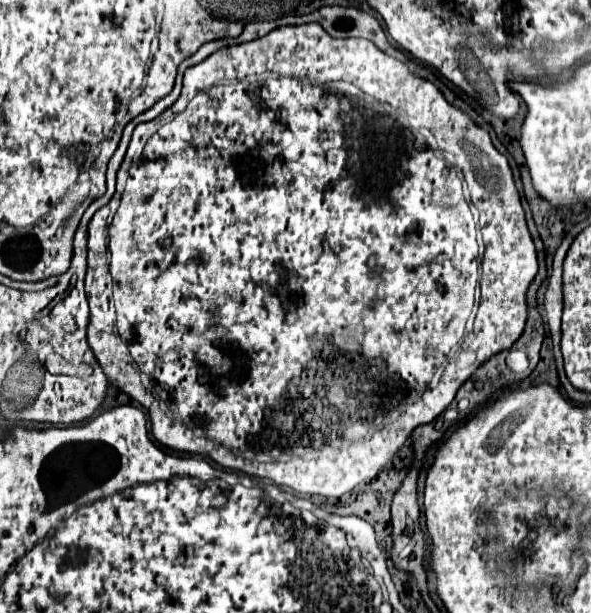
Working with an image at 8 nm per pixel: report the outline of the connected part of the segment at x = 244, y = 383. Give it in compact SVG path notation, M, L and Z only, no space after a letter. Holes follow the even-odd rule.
M309 23L309 25L295 25L295 27L277 27L277 29L273 29L273 31L271 31L271 33L269 33L269 35L265 35L265 37L261 37L261 39L257 39L257 41L249 41L249 43L241 43L241 45L231 45L231 47L225 47L225 49L219 49L219 51L215 51L215 53L211 53L211 55L209 55L209 57L207 57L207 59L205 59L205 61L201 61L201 63L197 63L197 65L193 65L193 67L189 67L189 69L187 69L187 71L185 71L185 79L183 79L183 91L181 91L181 97L179 97L179 99L177 99L177 103L175 103L175 105L173 105L173 107L171 107L171 109L167 109L167 111L164 111L164 112L163 112L163 113L161 113L161 115L159 115L159 117L157 117L157 119L154 119L154 120L152 120L152 121L148 121L148 122L144 122L144 123L140 123L140 124L139 124L139 125L137 125L137 127L136 127L136 128L135 128L135 129L134 129L134 131L133 131L133 134L132 134L132 138L131 138L131 141L130 141L130 143L129 143L129 146L128 146L128 149L127 149L127 152L126 152L126 155L125 155L125 157L124 157L124 160L123 160L123 162L122 162L122 164L121 164L121 167L120 167L120 169L119 169L119 171L118 171L118 174L128 174L128 170L129 170L129 179L127 179L127 185L125 185L125 193L123 193L123 199L121 199L121 205L119 205L119 204L120 204L120 198L121 198L121 196L122 196L122 194L121 194L121 193L119 193L119 192L117 192L117 193L115 193L115 194L114 194L114 196L113 196L113 197L115 197L115 195L119 195L119 199L117 199L117 205L115 205L115 209L113 209L113 211L111 211L111 213L115 213L115 212L116 212L116 210L117 210L117 213L115 213L115 217L113 217L113 221L111 221L111 245L109 245L109 251L111 251L111 275L113 275L113 280L111 280L111 277L109 277L109 275L107 275L107 274L108 274L108 271L109 271L109 265L108 265L108 263L107 263L107 251L108 251L108 238L109 238L109 235L108 235L108 226L109 226L109 225L108 225L108 217L107 217L107 227L103 227L103 223L99 223L99 227L89 227L89 241L87 241L87 247L89 247L89 257L87 257L87 277L85 277L85 291L87 291L87 299L89 299L89 307L91 307L91 321L89 321L89 327L87 327L87 341L89 341L89 347L91 347L91 349L93 349L93 353L95 353L95 357L97 357L97 361L99 361L99 363L101 363L101 367L103 367L103 371L105 371L105 375L107 375L107 377L109 377L109 381L111 381L111 383L113 383L113 385L117 385L117 387L119 387L119 389L123 389L123 391L125 391L125 393L129 393L129 395L131 395L131 397L133 397L133 399L135 399L135 401L139 401L139 403L141 403L141 405L143 405L143 407L147 407L147 411L149 411L149 419L151 419L151 431L153 431L153 437L155 437L155 439L157 439L157 441L159 441L159 443L161 443L161 445L165 445L165 447L169 447L169 449L175 449L175 451L187 451L187 453L193 453L193 455L205 455L205 457L211 457L211 459L213 459L213 461L215 461L215 463L219 463L219 465L221 465L221 467L227 467L227 469L233 469L233 471L241 471L241 473L247 473L247 475L253 475L253 477L263 477L263 479L271 479L271 481L273 481L273 483L277 483L277 485L285 485L285 487L291 487L291 489L293 489L293 491L297 491L297 493L309 493L309 495L323 495L323 497L341 497L341 495L343 495L343 493L347 493L347 491L351 491L351 489L353 489L353 487L357 487L357 485L359 485L359 483L369 483L369 481L371 481L371 479L375 479L375 477L377 477L377 473L379 473L379 471L381 471L381 469L383 469L383 467L385 467L385 465L387 465L387 463L389 463L389 461L391 461L391 459L393 459L393 457L395 457L395 455L397 455L397 453L399 453L399 449L401 449L401 447L403 447L403 445L405 445L405 441L407 441L407 439L409 439L409 435L411 435L411 433L413 433L413 429L415 429L415 427L419 427L419 425L423 425L423 423L431 423L431 421L433 421L433 419L435 419L435 417L437 417L437 415L439 415L439 413L441 413L441 411L443 411L443 409L445 409L445 407L447 407L447 405L449 405L449 403L451 403L451 401L453 401L453 399L455 399L455 393L457 393L457 391L459 391L459 387L461 387L461 385L463 385L463 383L465 383L465 381L467 381L467 379L471 379L471 375L473 375L473 373L475 373L475 371L477 371L477 369L479 369L479 367L481 367L481 365L483 365L483 363L485 363L485 361L487 361L487 359L491 359L491 357L493 357L493 355L497 355L497 353L501 353L501 351L507 351L507 349L511 349L511 347L513 347L513 343L515 343L515 341L517 341L517 339L519 339L519 337L521 337L521 333L523 333L523 325L525 325L525 303L523 303L523 301L525 301L525 293L527 293L527 287L529 287L529 283L531 283L531 281L533 281L533 277L535 277L535 275L537 275L537 255L535 255L535 245L533 245L533 239L531 239L531 233L529 233L529 229L527 229L527 223L525 223L525 213L523 213L523 207L521 207L521 199L519 199L519 193L517 193L517 189L515 189L515 183L513 183L513 175L511 175L511 167L509 167L509 163L507 163L507 159L505 159L505 157L503 157L503 155L501 155L501 153L499 153L499 151L497 151L497 149L495 149L495 147L493 147L493 143L491 143L491 137L489 137L489 133L487 133L487 131L483 131L483 129L481 129L481 127L477 127L477 125L475 125L475 123L473 123L473 121L471 121L471 119L469 119L469 117L467 117L467 115L465 115L465 113L463 113L463 111L461 111L461 109L457 109L457 107L453 107L453 105L449 105L449 103L447 103L447 101L445 101L445 97L443 97L443 95L441 95L441 91L439 91L439 89L437 89L437 87L435 87L435 85L433 85L433 83L431 83L431 81L425 81L425 79L421 79L421 77L415 77L415 75L413 75L413 73L409 73L409 69L407 69L407 65L405 65L405 63L401 63L401 61L397 61L397 59L393 59L393 57L389 57L389 55L385 55L385 53L383 53L383 51L379 51L379 49L377 49L377 47L375 47L375 45L373 45L373 43L371 43L371 41L367 41L367 39L333 39L333 37L331 37L331 35L327 35L327 33L325 33L325 31L323 31L323 27L319 27L319 25L317 25L317 23ZM142 380L151 380L151 381L153 381L153 385L155 385L155 393L157 393L157 395L159 395L159 399L161 399L161 401L163 401L163 403L165 403L165 405L167 405L167 409L169 409L169 411L171 411L171 413L173 413L173 417L167 417L167 415L165 415L165 413L163 413L163 411L161 411L161 407L159 407L159 401L157 401L157 399L155 399L155 397L153 397L153 395L151 395L151 393L149 393L149 391L147 391L147 389L145 389L145 387L143 387L143 383L141 383L141 382L142 382Z

